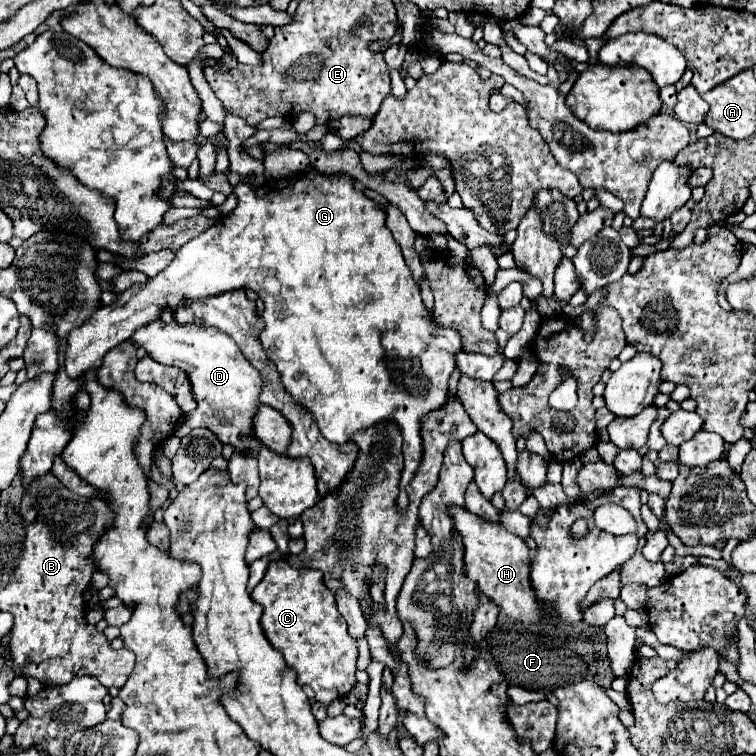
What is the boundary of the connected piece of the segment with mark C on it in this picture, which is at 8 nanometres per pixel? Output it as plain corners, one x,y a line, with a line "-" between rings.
285,558
273,560
251,598
263,606
261,628
267,640
281,650
287,666
297,672
297,682
313,688
317,702
329,706
357,684
357,644
349,636
347,622
337,612
335,596
323,584
319,570
293,568

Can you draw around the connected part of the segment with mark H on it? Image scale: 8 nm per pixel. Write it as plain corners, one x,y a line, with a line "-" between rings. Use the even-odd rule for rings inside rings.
451,506
449,516
453,520
455,530
463,538
465,544
465,570
467,576
479,586
483,594
487,594
507,616
513,620
521,620
525,624
535,624
537,618
543,616
541,604
535,600
535,592
529,584
529,548
517,536
507,532
501,524
483,520
461,506

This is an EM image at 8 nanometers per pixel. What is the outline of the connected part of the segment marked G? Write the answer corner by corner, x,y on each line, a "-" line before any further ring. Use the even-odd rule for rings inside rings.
303,172
291,178
267,180
259,188
237,184
233,192
237,206
231,210
231,218
221,218
213,228
189,240
155,278
131,286
113,304
101,306
87,324
67,334
63,362
67,374
75,380
79,374
99,368
111,348
129,340
137,328
157,320
163,306
175,310
181,300
203,300
219,292
251,288
265,306
261,312
265,328
259,338
267,356
281,372
283,386
311,412
329,442
343,444
357,430
373,426
377,420
395,420
401,426
407,450
399,508
407,508
405,486
421,464
421,418
437,410
445,400
447,382
455,368
455,352
461,350
461,336
455,330
439,328
431,320
401,248
385,226
385,208
355,190
351,176
337,172
335,176
317,174
309,178

